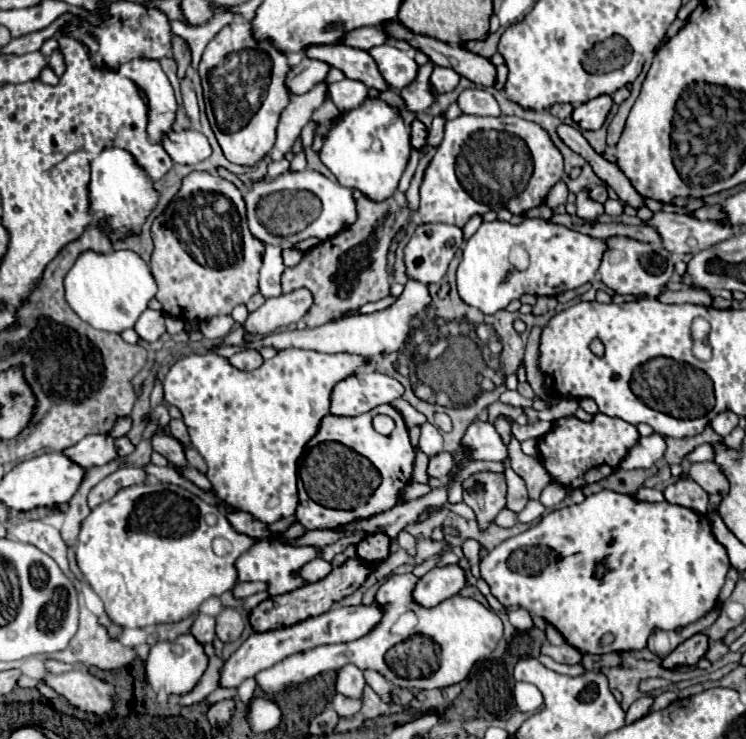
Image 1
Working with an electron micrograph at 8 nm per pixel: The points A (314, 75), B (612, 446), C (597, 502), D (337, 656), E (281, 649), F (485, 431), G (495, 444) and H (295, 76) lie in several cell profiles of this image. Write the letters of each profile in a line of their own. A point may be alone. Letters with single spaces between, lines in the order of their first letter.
A H
B
C
D
E
F G

